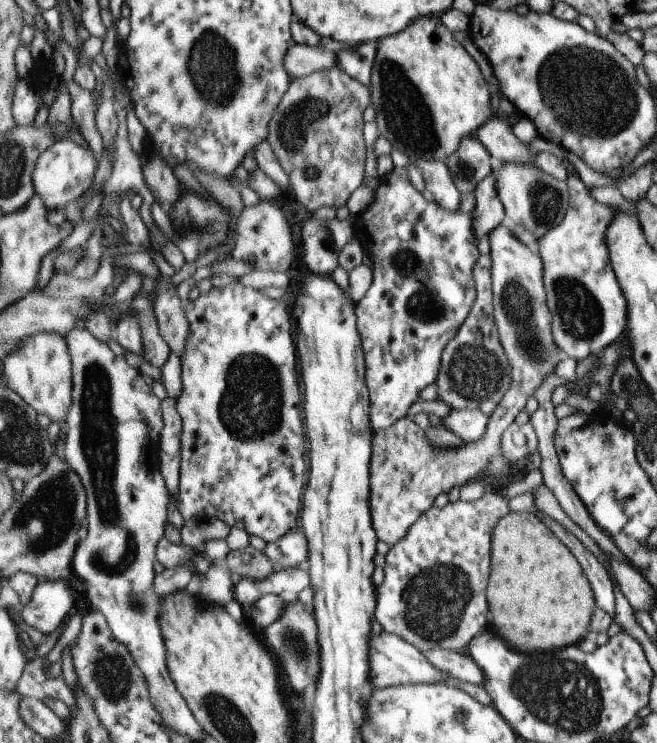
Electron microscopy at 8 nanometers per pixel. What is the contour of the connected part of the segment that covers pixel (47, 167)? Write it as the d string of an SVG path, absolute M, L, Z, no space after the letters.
M64 135L47 152L41 154L37 161L37 168L33 175L36 194L43 198L43 202L50 210L66 207L93 187L97 166L99 160L89 147L85 149L81 144L70 140L69 135Z

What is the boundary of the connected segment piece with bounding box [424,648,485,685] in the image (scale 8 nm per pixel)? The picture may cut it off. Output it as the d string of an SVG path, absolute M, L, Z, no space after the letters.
M433 648L424 652L427 660L451 676L471 684L485 684L485 674L479 664L467 652L450 651L443 648Z

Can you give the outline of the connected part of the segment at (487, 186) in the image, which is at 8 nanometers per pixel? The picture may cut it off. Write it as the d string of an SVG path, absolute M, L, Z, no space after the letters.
M491 173L474 190L477 206L473 215L473 230L476 236L490 236L499 225L506 223L506 210L497 186L497 176Z

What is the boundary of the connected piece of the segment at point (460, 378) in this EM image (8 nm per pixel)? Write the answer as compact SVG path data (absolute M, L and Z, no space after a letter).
M481 256L474 270L478 298L466 324L454 340L449 342L442 354L442 368L437 386L438 395L450 409L479 409L491 416L501 405L503 397L513 384L511 362L500 339L499 327L494 317L494 289L492 278L492 256Z

